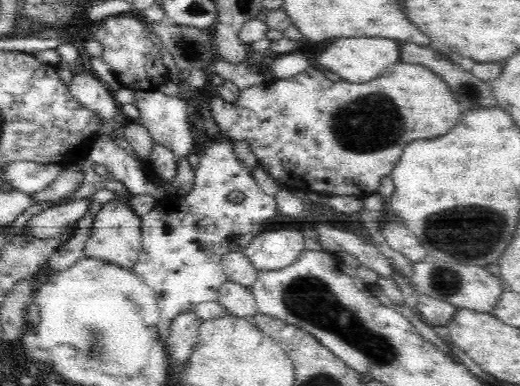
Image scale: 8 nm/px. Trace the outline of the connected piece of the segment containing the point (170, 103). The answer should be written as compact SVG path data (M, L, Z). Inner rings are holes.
M160 90L135 91L134 105L139 109L137 123L142 124L151 134L153 142L168 148L176 158L188 157L193 146L190 123L188 122L188 106L182 98L168 96Z

